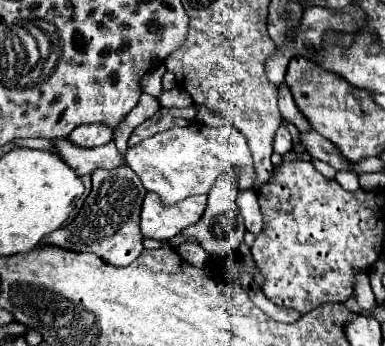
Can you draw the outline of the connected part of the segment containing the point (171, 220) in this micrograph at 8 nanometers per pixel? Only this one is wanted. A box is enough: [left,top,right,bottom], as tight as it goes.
[140,193,206,239]

